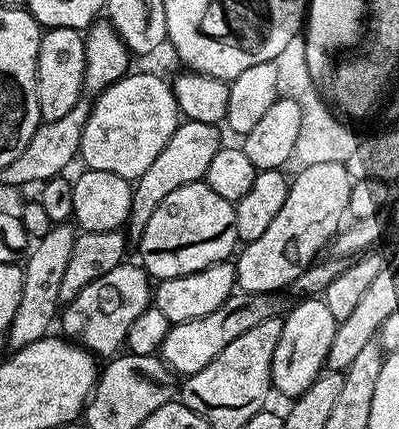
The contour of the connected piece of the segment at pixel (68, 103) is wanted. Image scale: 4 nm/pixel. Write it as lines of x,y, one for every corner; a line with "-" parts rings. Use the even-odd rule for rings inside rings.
50,27
40,36
38,65
34,69
34,82
38,93
38,113
41,123
59,121
78,105
85,94
86,49
84,35
74,27

